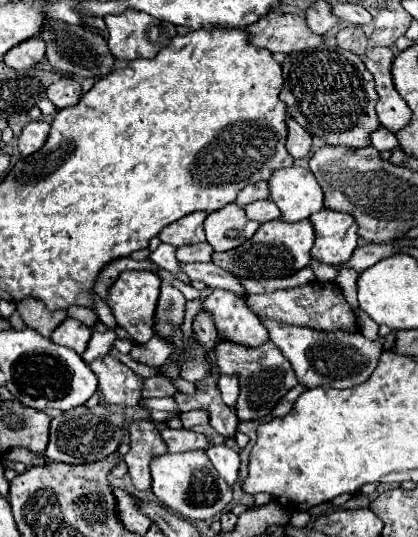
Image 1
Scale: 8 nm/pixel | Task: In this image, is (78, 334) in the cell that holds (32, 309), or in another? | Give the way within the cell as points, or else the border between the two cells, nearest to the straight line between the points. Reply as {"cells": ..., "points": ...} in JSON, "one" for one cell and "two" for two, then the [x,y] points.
{"cells":"two","points":[[50,338],[56,331],[56,328],[67,317]]}

